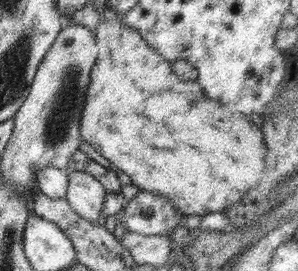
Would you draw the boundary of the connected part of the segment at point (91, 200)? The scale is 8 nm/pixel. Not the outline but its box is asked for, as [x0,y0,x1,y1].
[65,171,106,224]

